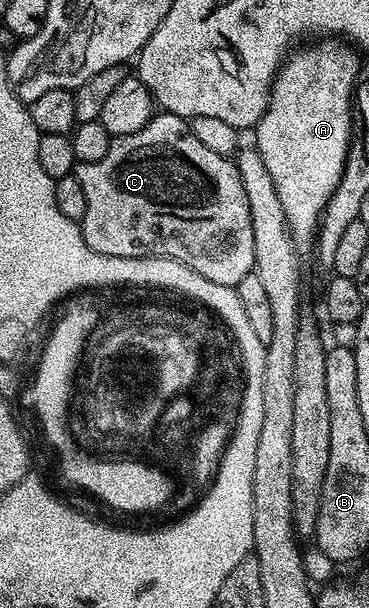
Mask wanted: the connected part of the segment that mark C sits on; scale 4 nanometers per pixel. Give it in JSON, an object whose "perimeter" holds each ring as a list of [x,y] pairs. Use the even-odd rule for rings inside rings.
{"perimeter":[[[161,111],[153,115],[152,120],[142,130],[134,134],[117,136],[110,142],[110,150],[106,150],[106,158],[99,162],[77,164],[74,175],[78,182],[82,182],[82,190],[86,194],[86,214],[82,221],[84,241],[90,250],[103,256],[117,256],[118,258],[142,258],[143,256],[165,256],[171,260],[182,262],[190,266],[202,278],[210,278],[210,282],[218,282],[218,286],[235,288],[246,274],[254,271],[256,259],[254,258],[254,230],[250,222],[250,206],[246,202],[246,190],[242,186],[242,178],[238,174],[235,163],[222,154],[214,154],[198,138],[194,138],[191,123],[185,117],[175,116],[169,112]]]}

